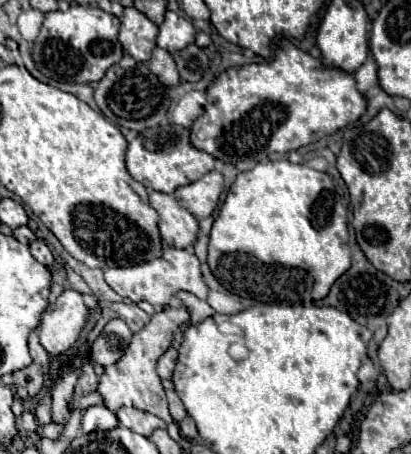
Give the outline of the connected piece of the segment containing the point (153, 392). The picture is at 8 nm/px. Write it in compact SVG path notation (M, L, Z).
M165 307L163 311L159 311L151 317L147 327L143 327L139 333L133 335L133 339L131 339L127 351L123 353L123 357L117 363L109 365L105 369L105 373L99 377L97 393L103 397L103 405L107 409L117 411L119 407L127 405L127 407L137 407L137 409L143 409L147 413L153 413L167 424L174 422L171 413L169 413L169 407L167 407L165 389L163 389L161 379L157 375L157 361L171 347L175 329L179 325L183 325L185 321L189 321L187 309Z

